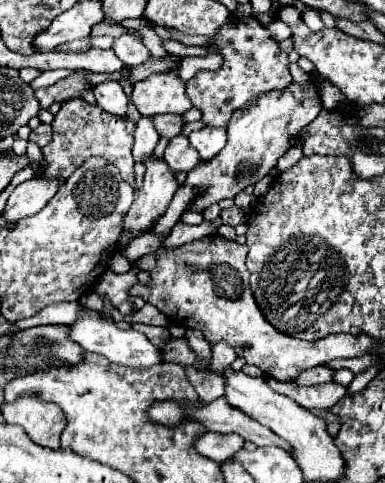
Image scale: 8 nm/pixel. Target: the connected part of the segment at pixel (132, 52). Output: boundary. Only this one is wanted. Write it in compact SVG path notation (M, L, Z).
M123 34L123 36L115 38L113 50L125 66L141 66L151 58L151 54L143 46L143 42L131 34Z

